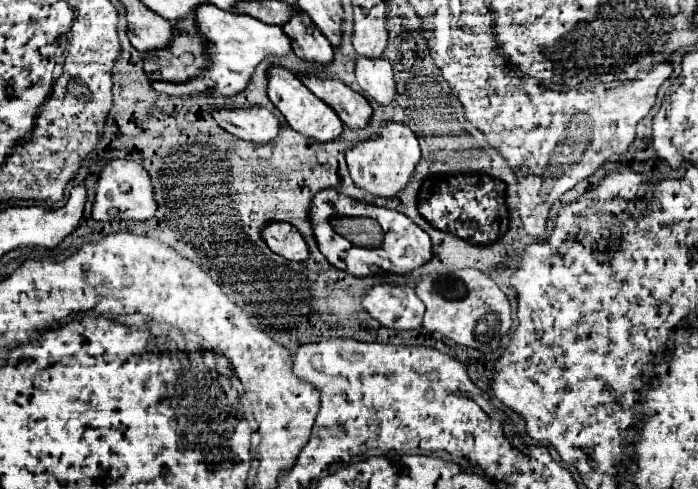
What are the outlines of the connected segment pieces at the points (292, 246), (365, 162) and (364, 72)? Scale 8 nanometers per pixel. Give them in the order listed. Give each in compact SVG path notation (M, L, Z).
M271 222L261 232L261 236L265 238L267 246L275 254L279 254L279 256L283 256L287 260L305 262L309 258L309 246L307 246L303 234L295 226L287 224L287 222Z
M389 122L375 134L371 140L357 144L357 148L349 150L347 166L353 178L353 184L361 190L367 190L381 198L395 198L401 190L405 190L415 174L415 168L421 160L421 148L417 136L403 124Z
M357 58L355 76L359 86L377 102L377 104L391 104L397 88L395 88L395 72L387 58Z

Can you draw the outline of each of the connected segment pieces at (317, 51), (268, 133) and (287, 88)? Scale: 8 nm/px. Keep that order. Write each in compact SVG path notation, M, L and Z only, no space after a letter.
M307 14L293 18L293 22L287 22L283 28L293 42L293 52L299 58L317 66L327 66L333 62L333 46L329 46L329 40L317 30L317 26L313 26Z
M249 108L249 110L233 110L233 112L215 112L213 118L219 122L235 138L253 142L253 144L269 144L281 132L281 124L275 114L267 108Z
M269 68L269 92L267 94L295 132L317 142L333 142L343 134L343 122L339 120L335 110L327 106L323 100L319 100L293 72L285 68Z

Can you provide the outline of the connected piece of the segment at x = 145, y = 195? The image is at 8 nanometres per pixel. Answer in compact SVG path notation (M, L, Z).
M113 160L109 162L99 174L99 186L93 202L93 218L95 220L151 220L157 212L155 190L149 172L137 164L127 160Z

